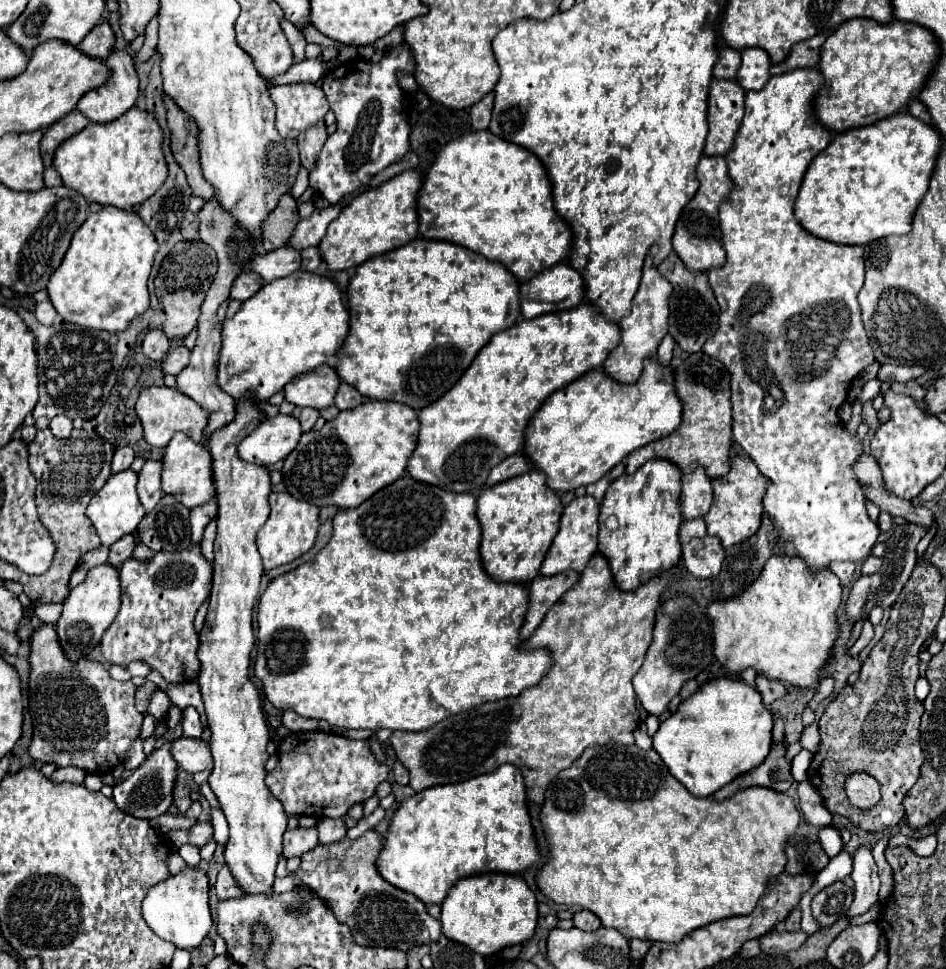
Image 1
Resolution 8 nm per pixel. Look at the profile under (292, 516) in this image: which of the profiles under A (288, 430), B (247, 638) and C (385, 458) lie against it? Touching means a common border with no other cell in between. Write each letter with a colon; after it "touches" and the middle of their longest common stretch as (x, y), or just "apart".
A: apart
B: touches (258, 531)
C: touches (302, 499)

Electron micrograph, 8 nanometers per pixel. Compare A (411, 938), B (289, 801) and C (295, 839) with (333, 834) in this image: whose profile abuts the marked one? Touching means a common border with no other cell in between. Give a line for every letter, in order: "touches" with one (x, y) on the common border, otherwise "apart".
A: touches (332, 841)
B: touches (330, 817)
C: touches (317, 835)

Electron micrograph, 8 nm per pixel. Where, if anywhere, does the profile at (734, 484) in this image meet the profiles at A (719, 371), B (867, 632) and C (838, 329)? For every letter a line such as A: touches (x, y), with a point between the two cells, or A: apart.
A: touches (726, 473)
B: apart
C: touches (761, 475)

